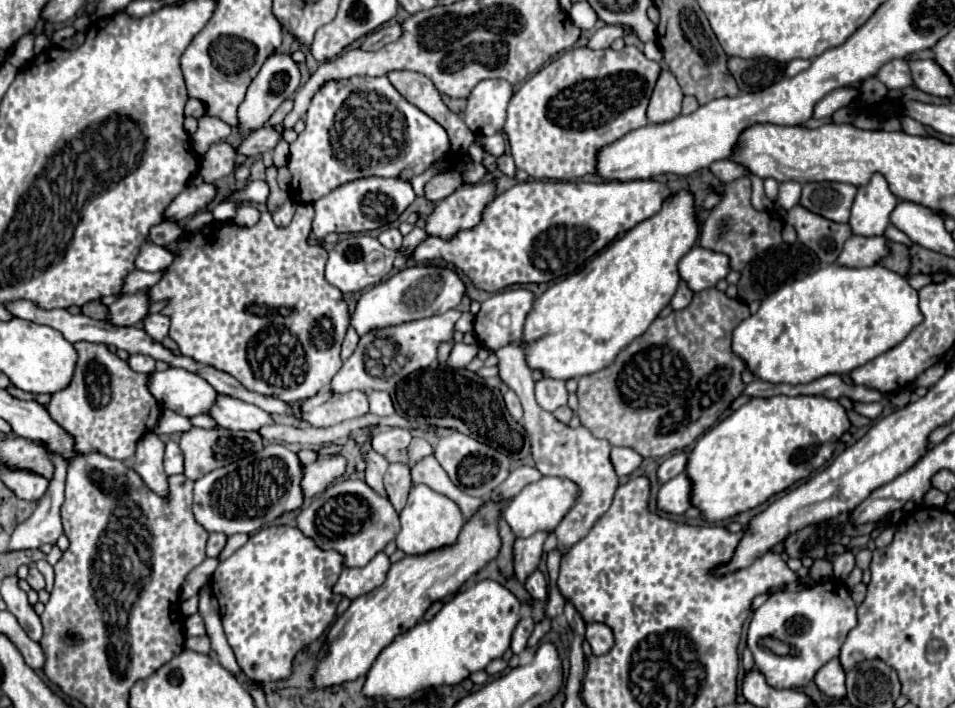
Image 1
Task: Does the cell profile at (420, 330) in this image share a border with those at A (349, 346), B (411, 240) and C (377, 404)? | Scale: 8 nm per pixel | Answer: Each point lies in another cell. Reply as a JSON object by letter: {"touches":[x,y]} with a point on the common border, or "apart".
{"A":{"touches":[353,350]},"B":"apart","C":{"touches":[379,390]}}

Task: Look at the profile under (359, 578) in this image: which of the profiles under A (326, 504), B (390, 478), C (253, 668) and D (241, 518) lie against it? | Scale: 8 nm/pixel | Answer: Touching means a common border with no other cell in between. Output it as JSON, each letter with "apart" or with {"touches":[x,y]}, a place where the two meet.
{"A":{"touches":[366,563]},"B":"apart","C":{"touches":[335,584]},"D":"apart"}

